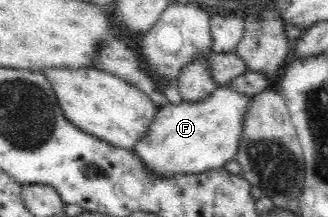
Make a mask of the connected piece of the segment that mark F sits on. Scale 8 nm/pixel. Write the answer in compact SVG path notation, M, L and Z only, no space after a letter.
M224 84L217 86L204 100L165 104L154 113L154 120L132 151L154 178L172 178L176 174L201 173L223 167L236 156L244 113L251 98Z

